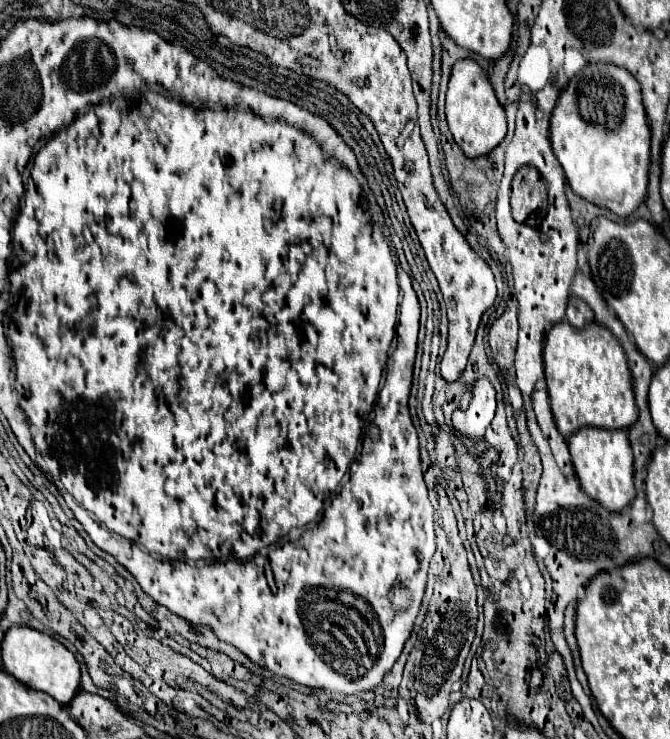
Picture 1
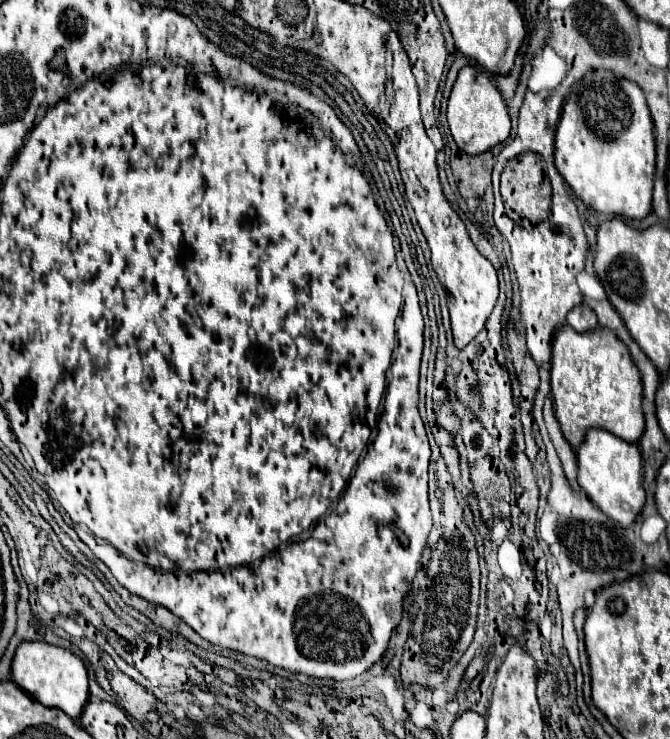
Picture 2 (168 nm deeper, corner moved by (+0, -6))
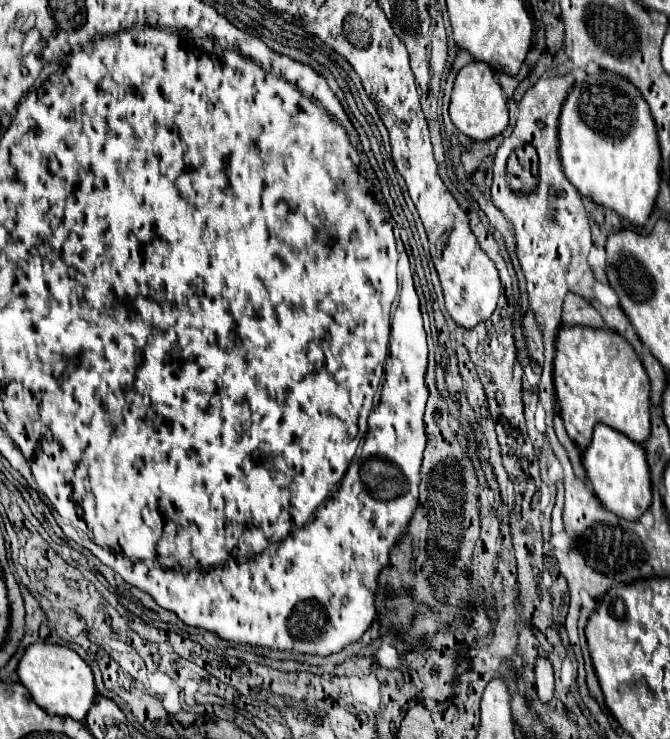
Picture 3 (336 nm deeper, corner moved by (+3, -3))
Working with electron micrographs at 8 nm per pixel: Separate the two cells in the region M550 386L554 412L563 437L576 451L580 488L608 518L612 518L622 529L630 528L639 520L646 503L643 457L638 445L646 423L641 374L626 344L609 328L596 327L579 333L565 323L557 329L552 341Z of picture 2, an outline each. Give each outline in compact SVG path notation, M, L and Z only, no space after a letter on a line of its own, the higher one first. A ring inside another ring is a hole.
M567 323L558 328L552 341L550 386L557 421L563 437L574 450L581 447L590 428L604 428L632 444L638 444L639 438L643 436L646 423L642 406L644 396L641 374L626 344L609 328L596 327L583 333L576 332Z
M590 428L585 435L581 447L575 450L578 462L578 484L589 496L591 502L600 508L608 518L612 518L622 529L628 529L639 520L641 509L645 506L645 483L643 473L643 457L638 444L625 441L611 434L604 428Z

